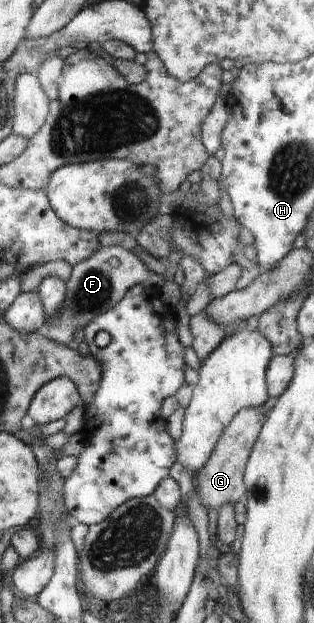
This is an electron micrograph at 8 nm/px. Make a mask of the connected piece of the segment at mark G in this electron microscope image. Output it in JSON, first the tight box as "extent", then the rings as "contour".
{"extent":[194,407,268,509],"contour":[[[261,407],[240,410],[222,432],[208,461],[197,473],[197,479],[194,478],[197,494],[205,507],[219,509],[225,503],[235,504],[244,500],[246,486],[243,479],[246,462],[264,425],[266,413],[268,411],[263,411]]]}

